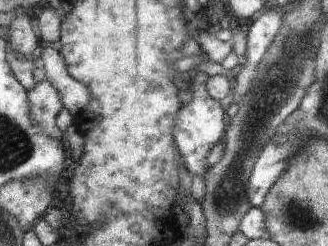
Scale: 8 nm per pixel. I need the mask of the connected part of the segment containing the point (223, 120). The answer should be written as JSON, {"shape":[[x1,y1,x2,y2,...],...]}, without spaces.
{"shape":[[205,72,194,73,190,76,193,82,193,100,184,105,184,111,178,119,176,125,176,141,180,145,181,151,184,153,184,158,187,162,187,168,192,175,200,175,206,177,210,173,211,168,208,168,208,156,212,153,214,146,223,143,227,134,230,121,227,119,227,104,220,100,214,99,210,95,208,89,209,76]]}

